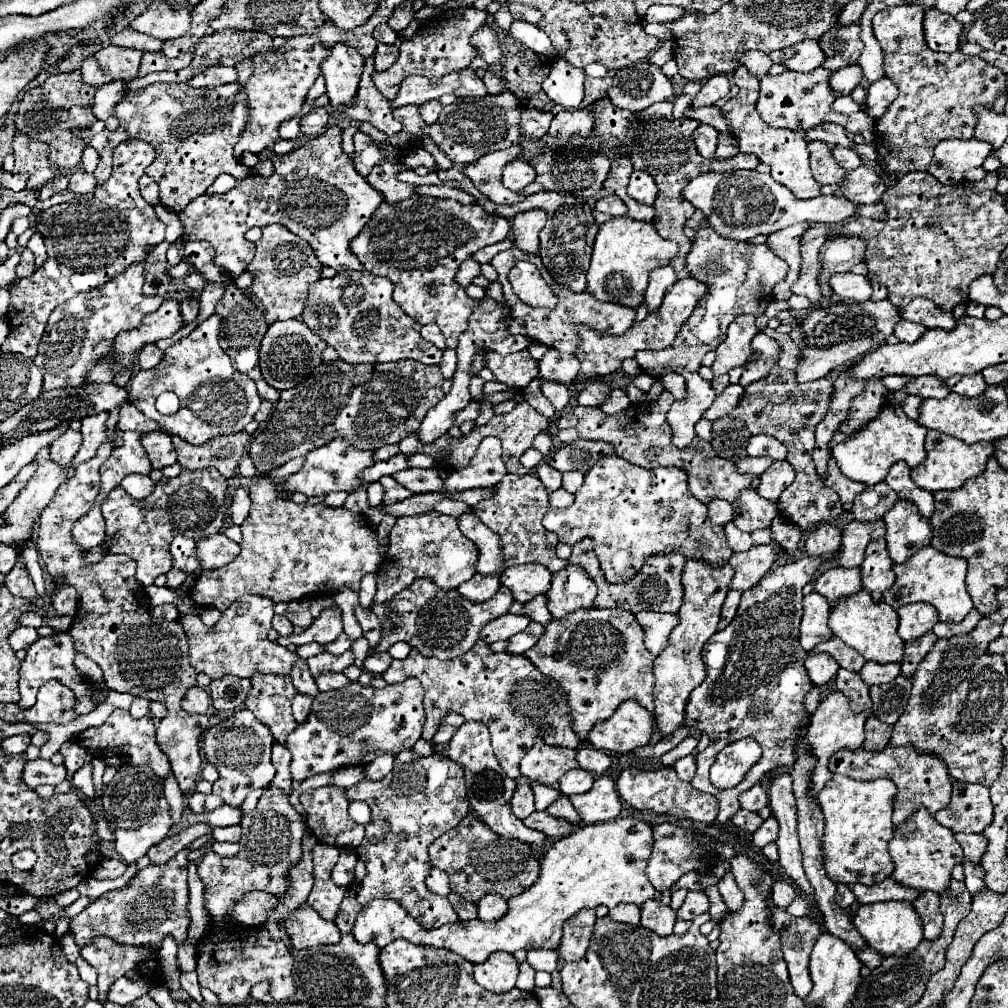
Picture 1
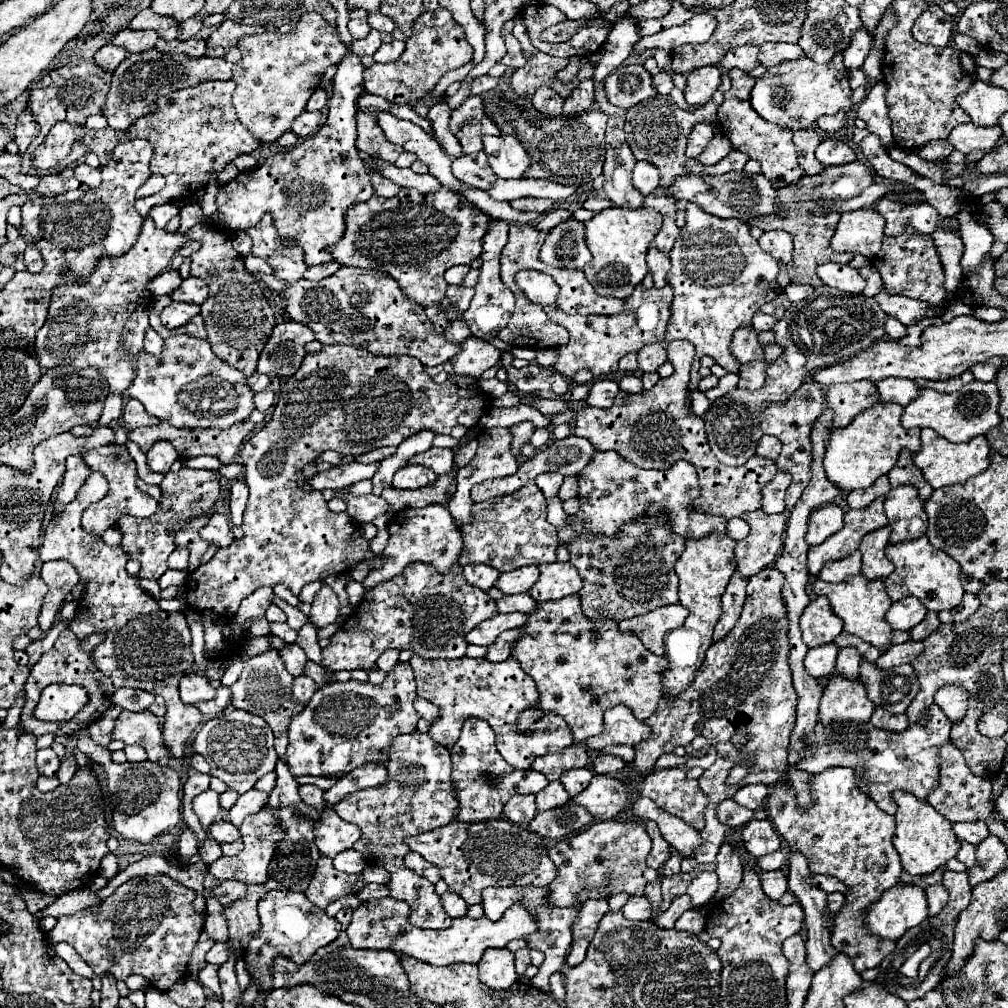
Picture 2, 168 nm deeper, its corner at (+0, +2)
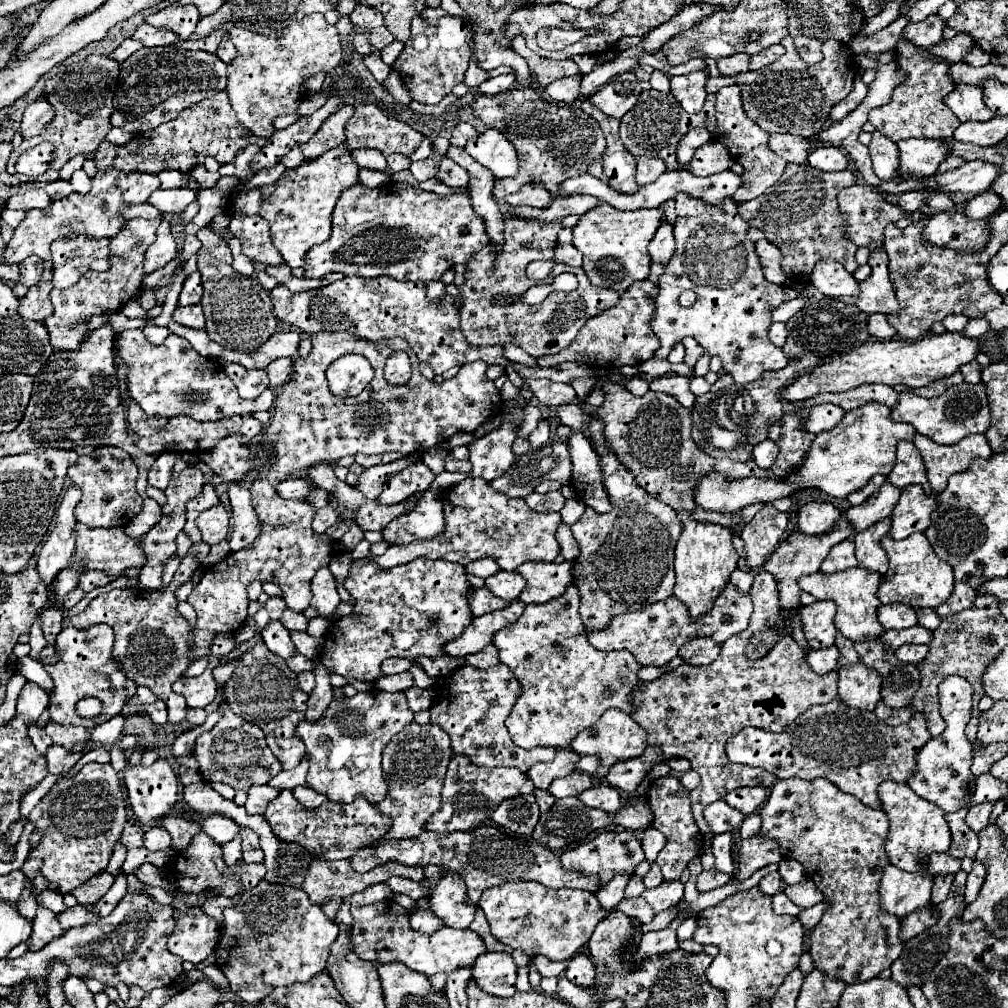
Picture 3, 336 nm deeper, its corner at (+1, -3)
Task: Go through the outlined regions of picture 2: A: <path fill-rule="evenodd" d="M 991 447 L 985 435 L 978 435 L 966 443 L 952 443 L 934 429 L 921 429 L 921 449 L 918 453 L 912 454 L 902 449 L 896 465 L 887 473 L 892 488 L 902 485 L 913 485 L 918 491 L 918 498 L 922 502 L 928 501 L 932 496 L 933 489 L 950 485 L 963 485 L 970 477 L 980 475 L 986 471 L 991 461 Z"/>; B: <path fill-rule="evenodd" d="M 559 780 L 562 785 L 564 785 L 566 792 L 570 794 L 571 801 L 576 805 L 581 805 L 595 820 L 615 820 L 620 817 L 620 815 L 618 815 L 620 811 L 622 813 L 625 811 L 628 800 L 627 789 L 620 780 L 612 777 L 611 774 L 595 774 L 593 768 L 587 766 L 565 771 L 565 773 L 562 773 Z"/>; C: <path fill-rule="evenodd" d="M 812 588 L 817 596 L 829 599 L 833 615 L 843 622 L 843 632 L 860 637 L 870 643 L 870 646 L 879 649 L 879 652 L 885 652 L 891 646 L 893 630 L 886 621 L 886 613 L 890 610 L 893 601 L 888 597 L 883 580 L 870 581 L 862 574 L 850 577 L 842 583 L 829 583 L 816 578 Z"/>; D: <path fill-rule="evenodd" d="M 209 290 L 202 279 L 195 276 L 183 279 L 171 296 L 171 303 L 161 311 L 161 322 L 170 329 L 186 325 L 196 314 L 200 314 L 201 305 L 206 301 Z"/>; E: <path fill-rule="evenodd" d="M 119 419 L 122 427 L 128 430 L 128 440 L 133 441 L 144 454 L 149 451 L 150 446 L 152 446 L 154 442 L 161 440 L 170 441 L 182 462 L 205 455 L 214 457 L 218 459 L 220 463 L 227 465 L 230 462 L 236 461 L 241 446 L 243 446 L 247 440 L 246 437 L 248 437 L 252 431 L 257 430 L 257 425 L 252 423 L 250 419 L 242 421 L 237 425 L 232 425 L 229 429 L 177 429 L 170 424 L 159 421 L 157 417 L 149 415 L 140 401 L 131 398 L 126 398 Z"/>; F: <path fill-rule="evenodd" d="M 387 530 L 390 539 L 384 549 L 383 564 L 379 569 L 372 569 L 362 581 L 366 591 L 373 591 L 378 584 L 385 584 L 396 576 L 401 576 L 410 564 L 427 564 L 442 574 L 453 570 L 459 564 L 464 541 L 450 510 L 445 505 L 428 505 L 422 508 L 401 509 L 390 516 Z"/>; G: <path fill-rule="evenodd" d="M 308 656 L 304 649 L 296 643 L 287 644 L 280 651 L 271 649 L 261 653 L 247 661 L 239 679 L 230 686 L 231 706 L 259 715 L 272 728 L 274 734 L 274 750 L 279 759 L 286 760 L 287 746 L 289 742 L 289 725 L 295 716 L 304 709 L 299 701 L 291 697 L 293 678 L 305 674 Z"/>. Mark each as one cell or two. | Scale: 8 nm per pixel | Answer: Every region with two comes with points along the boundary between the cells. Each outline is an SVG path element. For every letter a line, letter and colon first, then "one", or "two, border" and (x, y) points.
A: two, border (913, 454), (912, 459), (915, 466), (933, 488)
B: two, border (595, 774), (589, 783), (571, 798)
C: one
D: two, border (171, 300), (192, 302), (200, 305)
E: two, border (160, 422), (155, 425), (137, 426), (128, 431)
F: one
G: two, border (279, 651), (283, 665), (292, 678)

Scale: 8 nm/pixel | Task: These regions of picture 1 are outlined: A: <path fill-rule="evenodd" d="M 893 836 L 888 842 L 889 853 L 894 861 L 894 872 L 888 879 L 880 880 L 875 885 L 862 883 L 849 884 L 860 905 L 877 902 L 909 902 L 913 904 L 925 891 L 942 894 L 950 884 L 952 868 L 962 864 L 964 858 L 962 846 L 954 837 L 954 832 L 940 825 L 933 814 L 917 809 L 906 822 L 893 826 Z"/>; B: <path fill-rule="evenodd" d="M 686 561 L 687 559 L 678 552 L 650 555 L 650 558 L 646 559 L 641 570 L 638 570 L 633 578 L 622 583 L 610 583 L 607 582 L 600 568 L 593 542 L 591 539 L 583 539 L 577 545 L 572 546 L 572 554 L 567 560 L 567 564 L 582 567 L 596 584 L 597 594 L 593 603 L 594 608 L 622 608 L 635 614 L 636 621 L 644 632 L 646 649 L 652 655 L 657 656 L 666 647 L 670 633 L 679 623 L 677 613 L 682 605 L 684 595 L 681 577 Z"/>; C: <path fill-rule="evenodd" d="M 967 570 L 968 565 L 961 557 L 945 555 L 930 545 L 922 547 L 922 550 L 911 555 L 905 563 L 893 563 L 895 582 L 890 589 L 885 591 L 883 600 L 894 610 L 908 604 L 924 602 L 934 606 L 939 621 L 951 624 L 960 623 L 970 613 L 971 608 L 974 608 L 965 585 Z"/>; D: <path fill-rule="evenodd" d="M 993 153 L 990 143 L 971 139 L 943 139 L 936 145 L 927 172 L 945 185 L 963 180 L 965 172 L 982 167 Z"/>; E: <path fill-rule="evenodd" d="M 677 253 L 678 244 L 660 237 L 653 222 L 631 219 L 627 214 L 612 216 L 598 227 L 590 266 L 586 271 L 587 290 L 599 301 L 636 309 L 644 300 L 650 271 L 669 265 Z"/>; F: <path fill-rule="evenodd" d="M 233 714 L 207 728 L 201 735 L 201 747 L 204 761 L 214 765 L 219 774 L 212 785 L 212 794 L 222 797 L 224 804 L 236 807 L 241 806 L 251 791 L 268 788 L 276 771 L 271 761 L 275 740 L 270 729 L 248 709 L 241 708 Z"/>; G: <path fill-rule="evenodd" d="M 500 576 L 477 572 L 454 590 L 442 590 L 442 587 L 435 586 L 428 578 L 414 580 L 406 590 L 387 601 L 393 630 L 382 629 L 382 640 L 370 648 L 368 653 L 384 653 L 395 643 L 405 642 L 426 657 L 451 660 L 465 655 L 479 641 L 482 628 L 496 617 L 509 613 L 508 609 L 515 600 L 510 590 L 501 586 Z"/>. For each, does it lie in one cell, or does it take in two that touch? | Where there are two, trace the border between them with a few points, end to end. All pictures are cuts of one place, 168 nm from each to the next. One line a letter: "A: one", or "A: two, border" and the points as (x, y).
A: two, border (891, 875), (897, 882), (910, 886), (920, 892)
B: two, border (676, 613), (639, 610), (635, 614)
C: one
D: one
E: one
F: one
G: two, border (500, 585), (490, 598), (481, 602), (471, 601), (463, 597), (457, 591), (457, 588)

